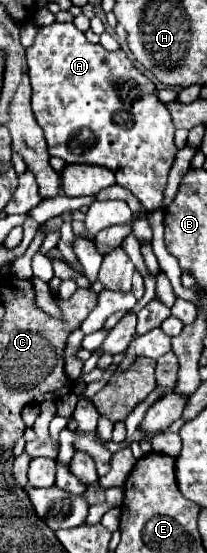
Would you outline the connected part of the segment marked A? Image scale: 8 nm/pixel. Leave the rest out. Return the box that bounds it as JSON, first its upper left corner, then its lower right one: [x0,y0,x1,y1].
[27,23,177,209]

